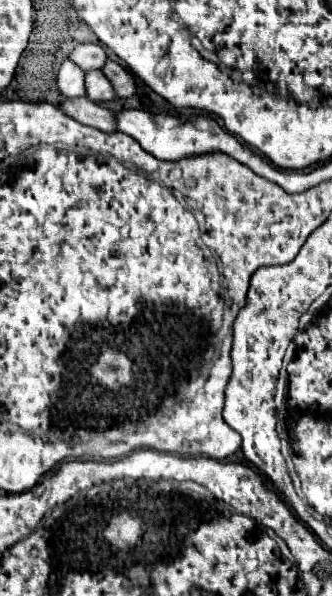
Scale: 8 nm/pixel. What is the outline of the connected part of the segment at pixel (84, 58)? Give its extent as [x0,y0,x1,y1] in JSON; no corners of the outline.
[70,44,108,72]

